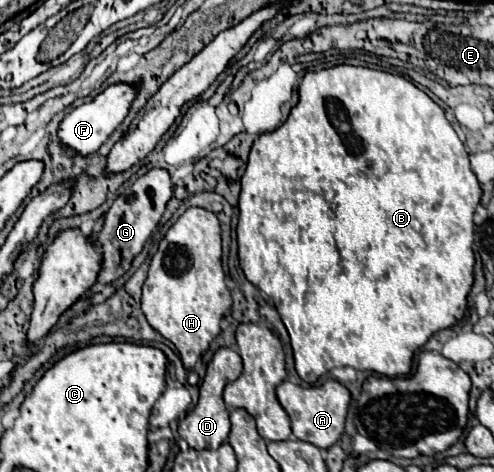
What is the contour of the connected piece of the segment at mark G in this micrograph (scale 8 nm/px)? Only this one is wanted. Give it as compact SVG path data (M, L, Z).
M148 170L144 176L140 176L130 188L126 188L108 208L104 214L104 226L96 234L96 246L102 248L102 270L96 278L96 284L114 282L122 274L126 274L132 266L134 256L138 256L146 244L146 240L156 230L168 200L172 198L172 180L166 170Z

